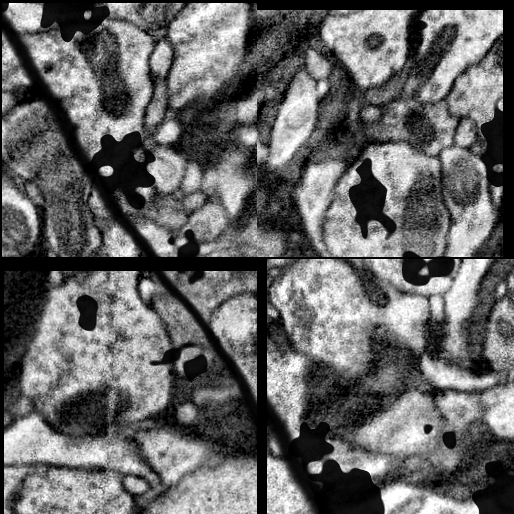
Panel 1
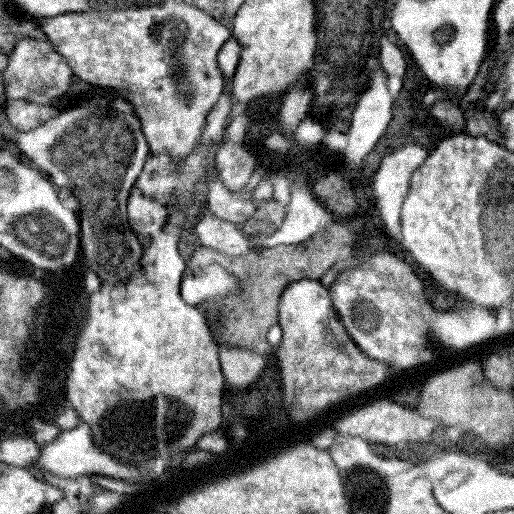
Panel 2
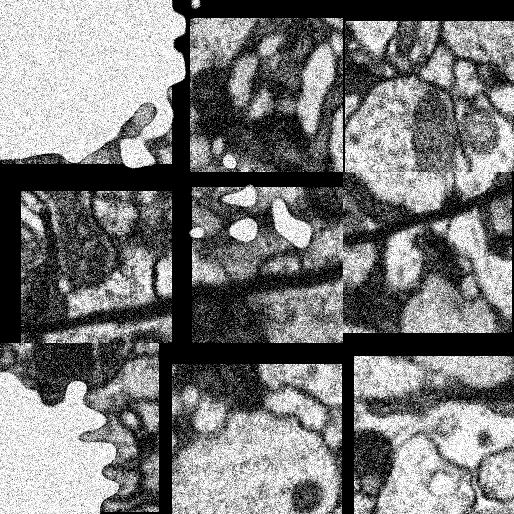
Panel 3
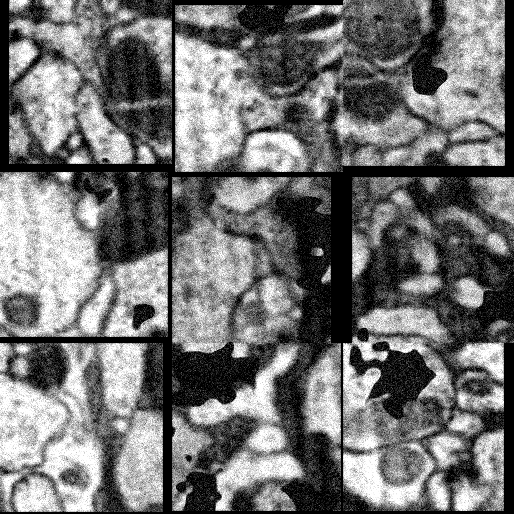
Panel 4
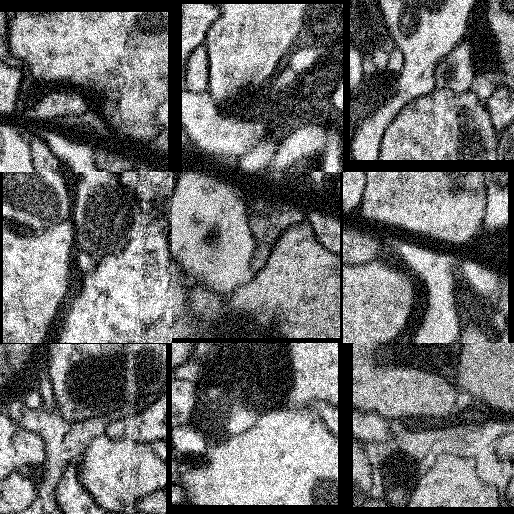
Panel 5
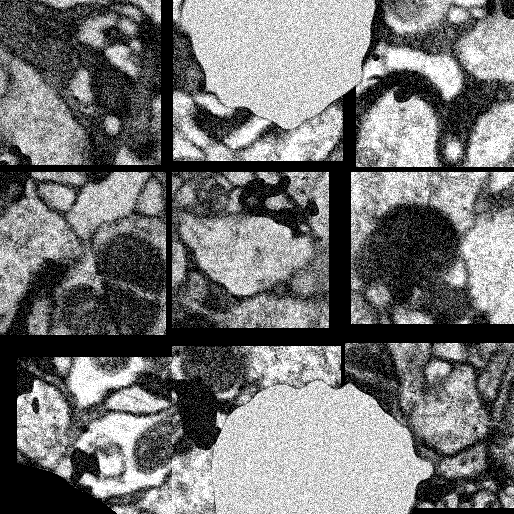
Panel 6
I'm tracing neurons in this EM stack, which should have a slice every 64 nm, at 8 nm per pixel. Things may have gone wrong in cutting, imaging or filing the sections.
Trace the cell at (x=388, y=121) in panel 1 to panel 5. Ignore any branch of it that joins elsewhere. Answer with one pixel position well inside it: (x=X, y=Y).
(x=486, y=83)

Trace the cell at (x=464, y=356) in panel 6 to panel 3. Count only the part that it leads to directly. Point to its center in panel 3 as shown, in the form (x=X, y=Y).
(x=154, y=416)

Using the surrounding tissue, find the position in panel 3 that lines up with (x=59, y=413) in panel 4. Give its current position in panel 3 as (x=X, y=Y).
(x=422, y=448)

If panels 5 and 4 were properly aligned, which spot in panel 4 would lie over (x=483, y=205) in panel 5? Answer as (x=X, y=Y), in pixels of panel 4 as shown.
(x=356, y=448)

